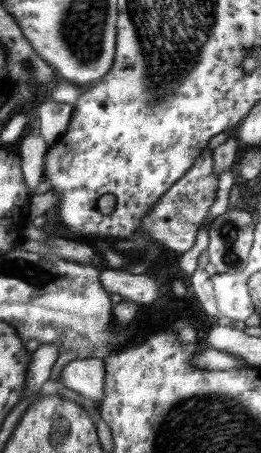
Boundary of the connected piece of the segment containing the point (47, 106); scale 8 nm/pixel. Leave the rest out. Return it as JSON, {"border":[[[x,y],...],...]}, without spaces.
{"border":[[[48,100],[34,108],[41,120],[40,134],[48,146],[52,146],[67,131],[73,107],[70,103]]]}

